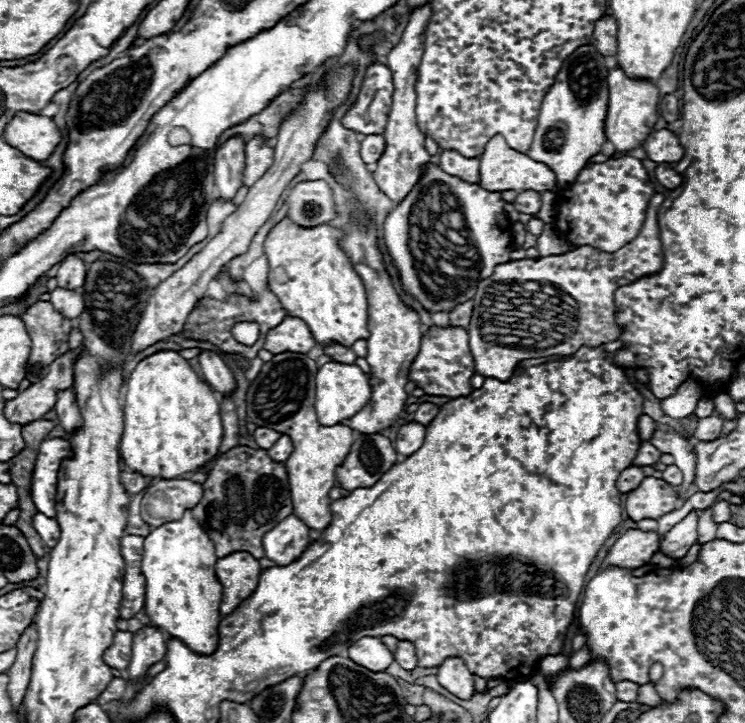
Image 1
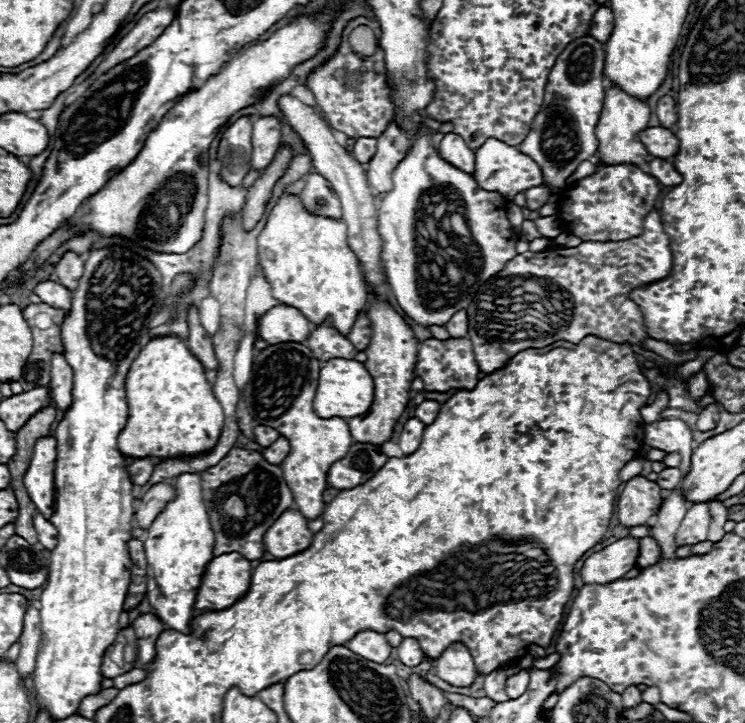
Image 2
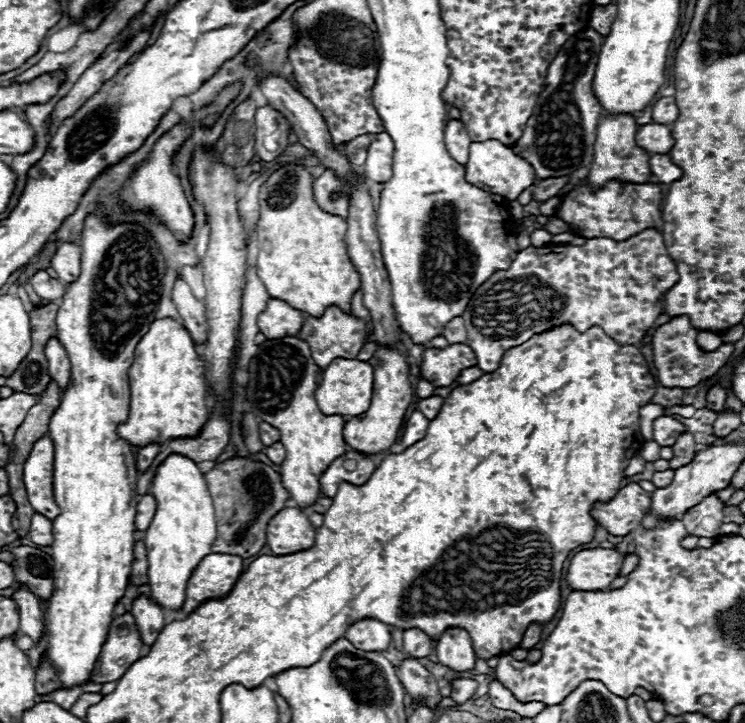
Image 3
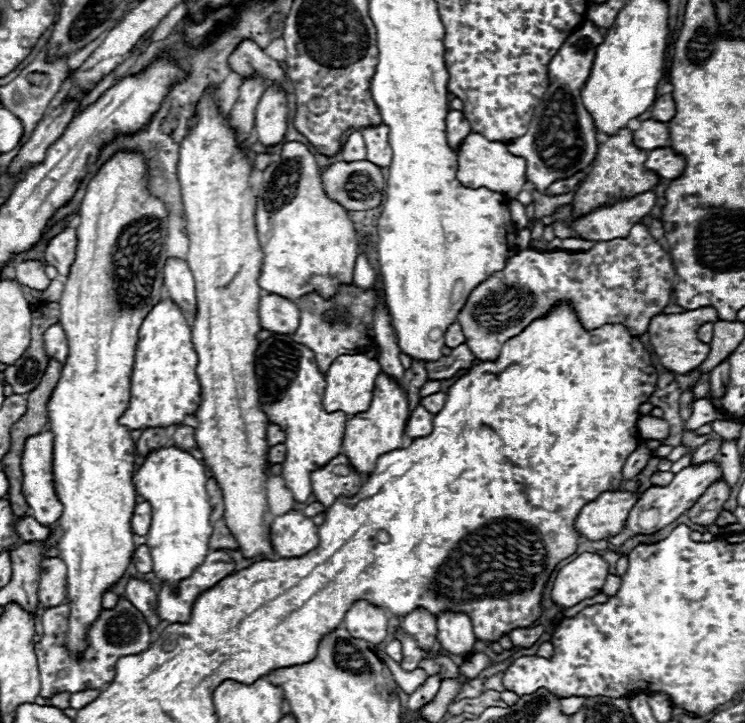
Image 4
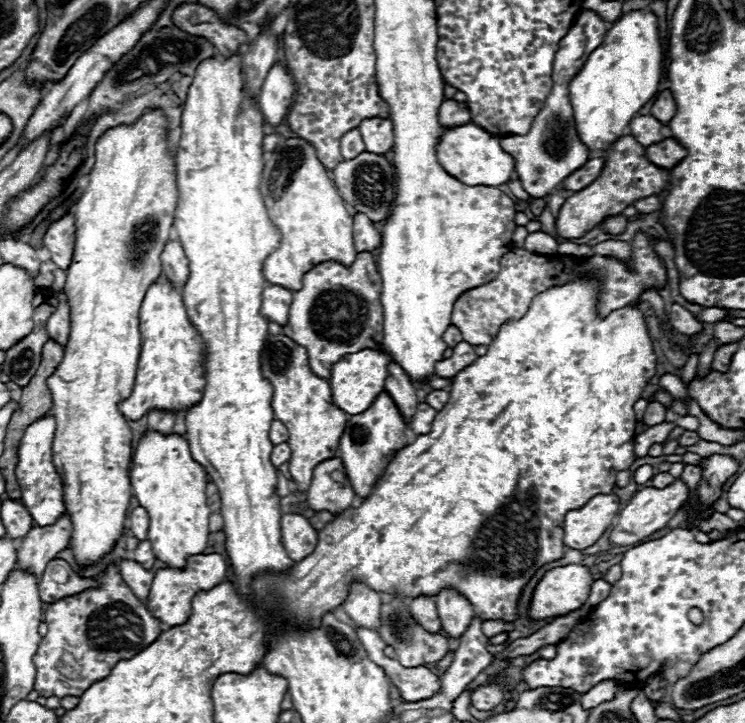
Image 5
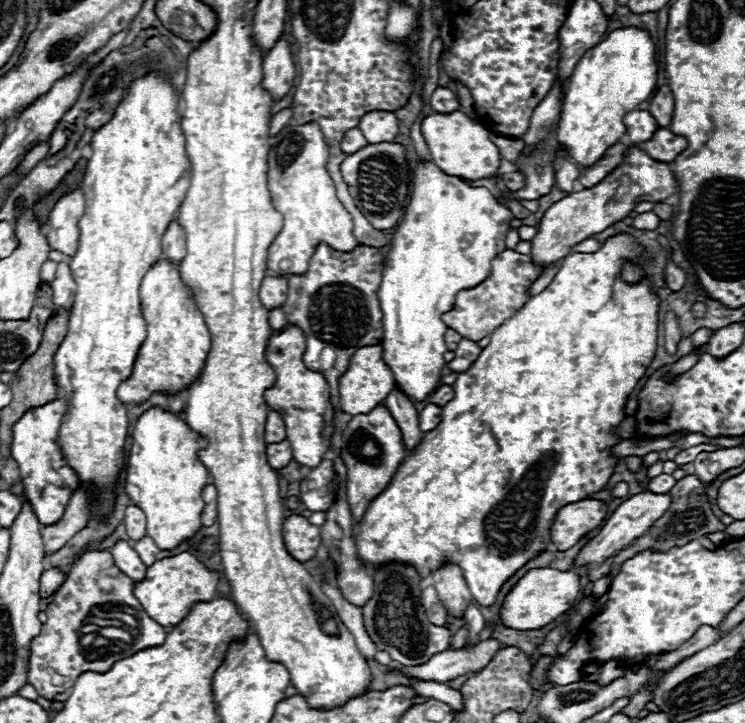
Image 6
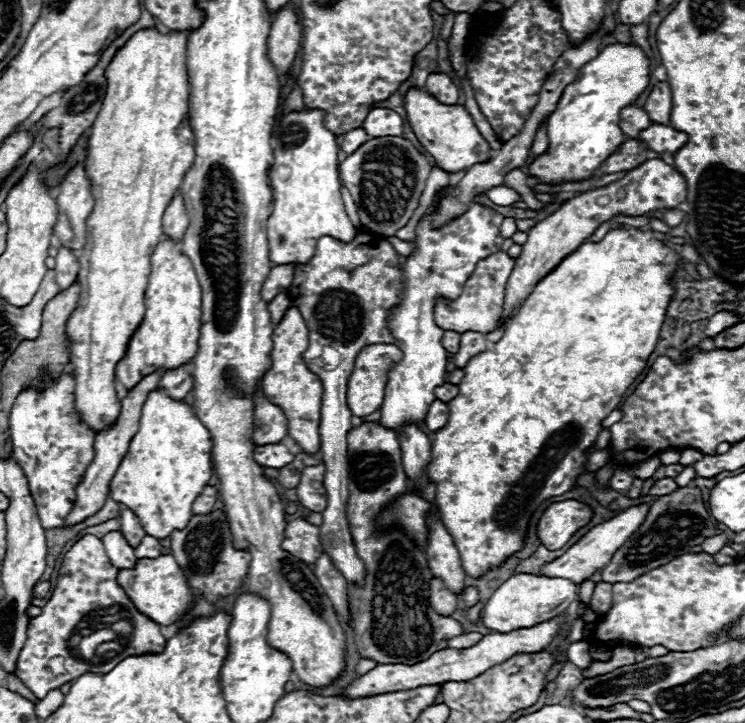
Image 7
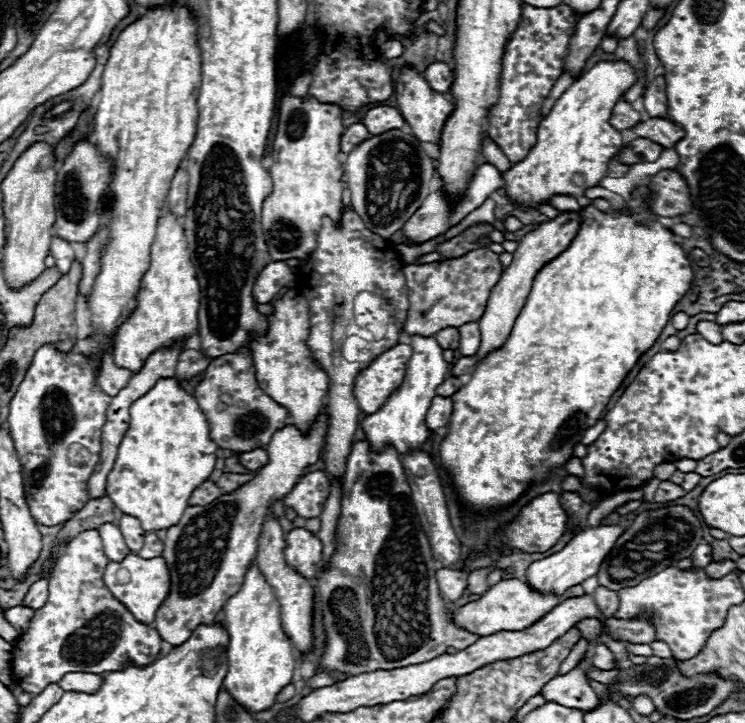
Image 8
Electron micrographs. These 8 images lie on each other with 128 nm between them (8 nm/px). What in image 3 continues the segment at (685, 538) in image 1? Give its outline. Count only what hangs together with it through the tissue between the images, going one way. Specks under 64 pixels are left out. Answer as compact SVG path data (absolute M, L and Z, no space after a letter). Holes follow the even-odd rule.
M710 494L700 504L690 508L682 514L682 522L688 530L688 534L706 536L706 538L718 538L720 526L722 526L722 508L724 502L718 498L718 494Z

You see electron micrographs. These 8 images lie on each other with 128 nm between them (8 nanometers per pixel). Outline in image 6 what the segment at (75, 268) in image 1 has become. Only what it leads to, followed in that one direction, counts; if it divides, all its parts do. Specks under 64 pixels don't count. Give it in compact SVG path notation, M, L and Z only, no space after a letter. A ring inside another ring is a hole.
M72 190L64 194L52 208L46 222L46 238L52 250L60 250L66 256L74 256L78 250L78 220L84 214L84 194L82 190Z

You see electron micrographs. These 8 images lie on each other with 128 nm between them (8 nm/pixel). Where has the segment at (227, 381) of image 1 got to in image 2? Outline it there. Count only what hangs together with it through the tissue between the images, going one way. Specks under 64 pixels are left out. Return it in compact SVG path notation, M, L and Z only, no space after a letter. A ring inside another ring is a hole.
M196 306L188 308L188 348L204 364L204 368L210 368L210 370L218 368L212 340L208 338L204 326L200 324L200 316L198 316Z

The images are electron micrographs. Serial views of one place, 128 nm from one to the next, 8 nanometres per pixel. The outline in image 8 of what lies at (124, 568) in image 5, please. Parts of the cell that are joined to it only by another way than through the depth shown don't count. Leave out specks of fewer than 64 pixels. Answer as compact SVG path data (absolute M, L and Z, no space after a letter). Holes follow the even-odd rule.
M106 522L98 528L100 532L100 538L102 538L102 544L104 544L104 554L108 556L108 560L114 560L114 562L120 562L128 552L130 548L126 546L120 530L116 524L112 522Z

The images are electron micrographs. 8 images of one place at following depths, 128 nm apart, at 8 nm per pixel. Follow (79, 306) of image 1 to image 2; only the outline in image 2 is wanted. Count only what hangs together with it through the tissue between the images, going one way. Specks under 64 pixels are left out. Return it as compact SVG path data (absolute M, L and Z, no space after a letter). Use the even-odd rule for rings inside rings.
M44 280L44 282L36 284L34 294L38 294L44 304L50 304L50 306L62 308L62 310L70 310L72 292L54 280Z

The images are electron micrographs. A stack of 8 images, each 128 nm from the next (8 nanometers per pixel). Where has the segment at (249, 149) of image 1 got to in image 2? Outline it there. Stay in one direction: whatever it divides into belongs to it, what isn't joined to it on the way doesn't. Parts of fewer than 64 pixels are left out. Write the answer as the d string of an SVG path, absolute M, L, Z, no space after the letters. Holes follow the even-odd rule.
M260 116L252 124L252 168L264 170L282 142L282 122L276 116Z

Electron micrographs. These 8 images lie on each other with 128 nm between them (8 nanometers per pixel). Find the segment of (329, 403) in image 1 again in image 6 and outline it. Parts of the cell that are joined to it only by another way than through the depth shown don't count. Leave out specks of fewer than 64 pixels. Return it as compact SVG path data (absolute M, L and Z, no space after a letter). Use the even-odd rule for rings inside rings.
M376 344L376 346L364 346L364 348L356 350L356 354L352 356L348 370L340 378L340 406L346 414L352 414L352 416L368 414L392 392L394 376L390 372L390 368L384 364L382 352L384 352L384 348L380 344Z

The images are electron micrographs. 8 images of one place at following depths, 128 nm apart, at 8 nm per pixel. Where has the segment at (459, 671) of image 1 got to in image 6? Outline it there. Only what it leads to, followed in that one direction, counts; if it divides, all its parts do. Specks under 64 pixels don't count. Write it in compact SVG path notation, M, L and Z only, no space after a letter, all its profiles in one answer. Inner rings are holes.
M448 562L442 568L434 570L432 574L434 588L442 600L442 604L448 608L450 616L462 616L466 606L472 602L472 594L468 590L468 584L464 582L462 570Z

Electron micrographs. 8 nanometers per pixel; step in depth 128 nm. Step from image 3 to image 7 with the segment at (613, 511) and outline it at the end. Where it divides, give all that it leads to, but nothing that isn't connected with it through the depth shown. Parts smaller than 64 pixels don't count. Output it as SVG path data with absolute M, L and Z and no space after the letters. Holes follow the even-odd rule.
M576 500L550 504L536 522L536 536L548 550L562 548L570 536L588 524L592 510Z

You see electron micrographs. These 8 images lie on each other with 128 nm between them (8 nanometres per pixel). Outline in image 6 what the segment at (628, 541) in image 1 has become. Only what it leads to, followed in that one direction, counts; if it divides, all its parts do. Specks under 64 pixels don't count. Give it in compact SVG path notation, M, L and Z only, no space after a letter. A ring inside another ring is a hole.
M552 568L528 570L506 594L506 598L500 606L500 612L498 612L498 620L506 628L536 630L536 628L550 624L554 618L562 616L564 612L568 612L576 603L579 595L580 576L572 570L568 570L568 572L560 572L560 570L552 570Z

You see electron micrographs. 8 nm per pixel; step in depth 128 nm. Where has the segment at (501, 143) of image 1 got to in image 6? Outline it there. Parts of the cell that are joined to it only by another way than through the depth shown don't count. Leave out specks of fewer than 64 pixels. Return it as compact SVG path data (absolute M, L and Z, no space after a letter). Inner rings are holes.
M462 110L450 112L450 114L440 114L432 112L424 116L422 120L422 136L430 148L434 164L448 176L458 176L458 178L488 178L496 176L496 170L500 168L500 152L490 140L490 132L476 120L468 118Z

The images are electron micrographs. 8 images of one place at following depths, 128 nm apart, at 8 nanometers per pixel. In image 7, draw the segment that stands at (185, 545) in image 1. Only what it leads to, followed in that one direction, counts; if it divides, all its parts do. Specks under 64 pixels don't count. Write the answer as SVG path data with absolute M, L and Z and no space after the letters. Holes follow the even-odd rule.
M152 390L142 406L140 414L140 430L132 436L128 446L128 454L122 458L112 482L110 482L110 498L126 508L130 508L144 526L144 532L154 538L166 538L172 530L184 528L192 518L192 502L198 498L202 488L212 478L212 436L208 428L196 418L192 406L184 400L174 400L164 390Z

